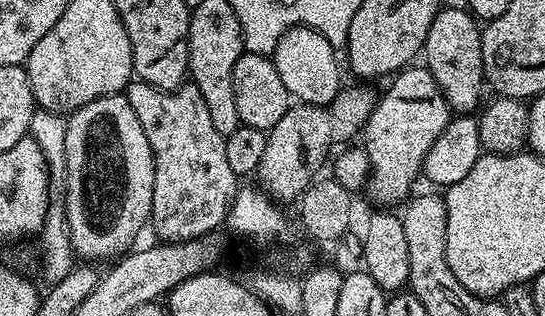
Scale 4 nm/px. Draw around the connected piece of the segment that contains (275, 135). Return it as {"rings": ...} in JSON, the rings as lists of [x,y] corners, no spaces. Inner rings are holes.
{"rings":[[[345,85],[328,106],[311,106],[306,103],[291,105],[274,128],[267,131],[266,152],[262,155],[262,164],[258,164],[255,177],[260,178],[259,185],[269,198],[280,204],[295,203],[319,175],[316,173],[319,172],[328,149],[347,143],[352,140],[347,138],[352,138],[355,134],[357,137],[367,126],[372,109],[376,107],[378,94],[368,87],[371,85],[356,85],[360,86]]]}

